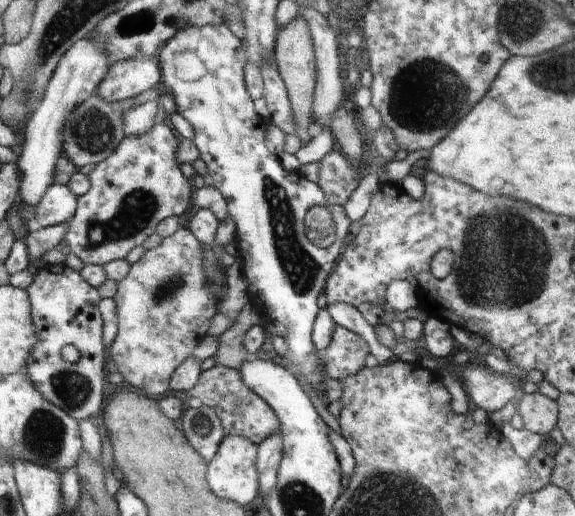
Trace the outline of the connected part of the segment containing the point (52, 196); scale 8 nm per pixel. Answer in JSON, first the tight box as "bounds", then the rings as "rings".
{"bounds":[34,184,79,229],"rings":[[[55,184],[36,206],[34,216],[44,229],[71,221],[78,212],[79,198],[67,184]]]}

